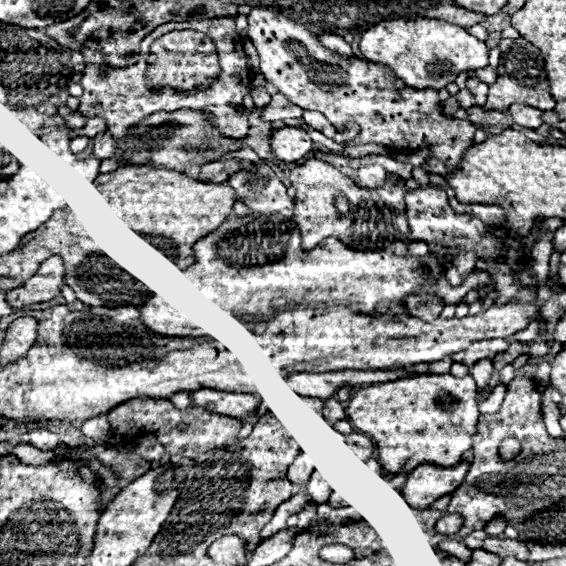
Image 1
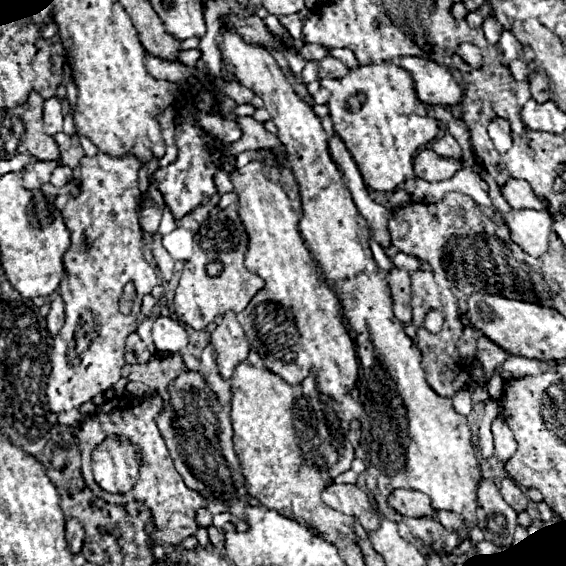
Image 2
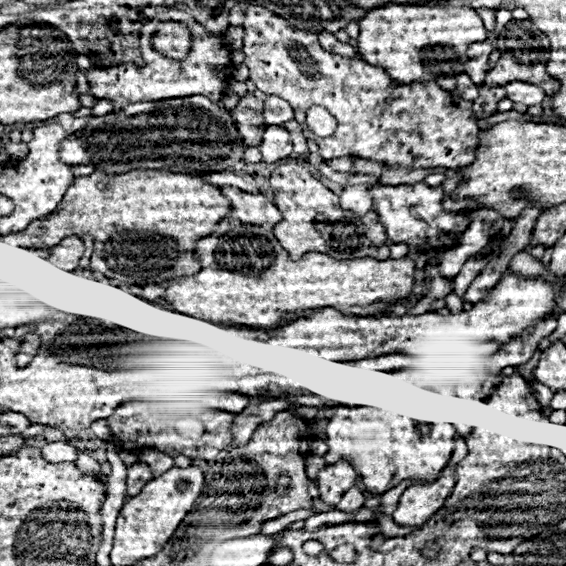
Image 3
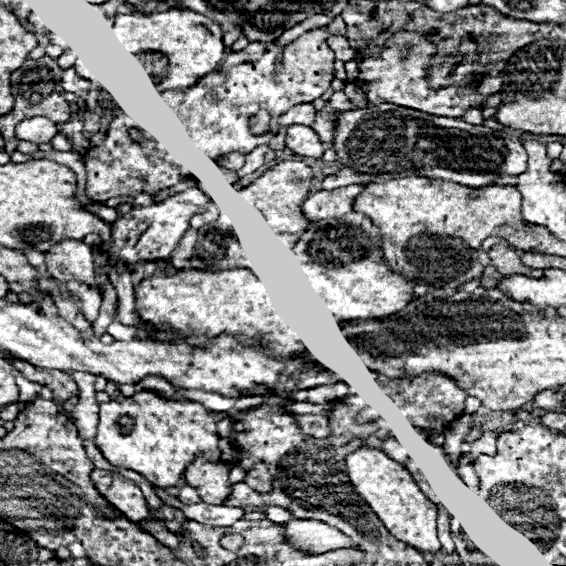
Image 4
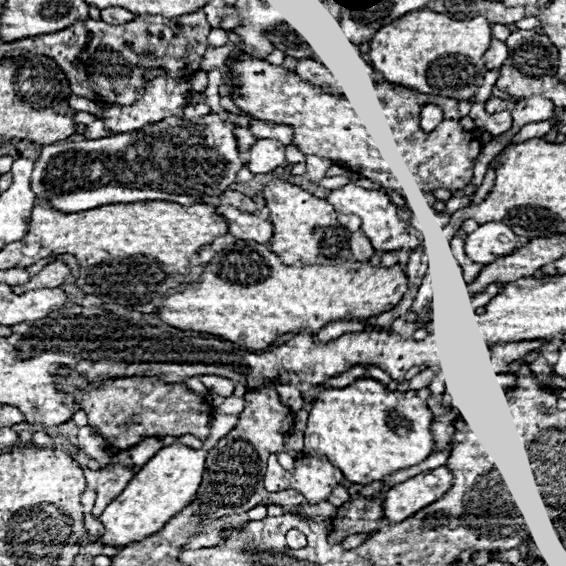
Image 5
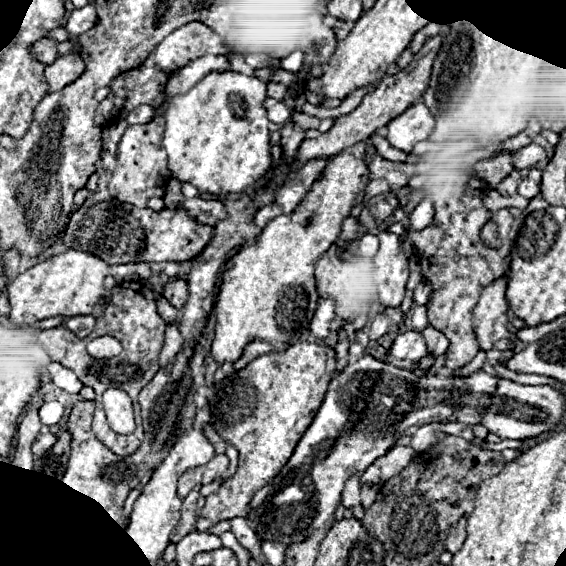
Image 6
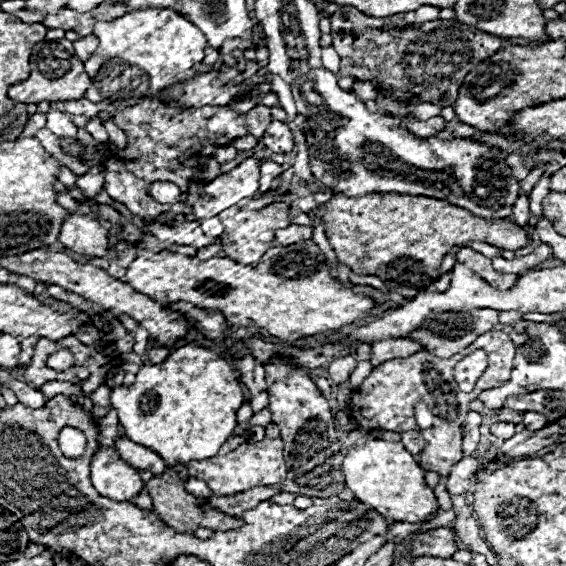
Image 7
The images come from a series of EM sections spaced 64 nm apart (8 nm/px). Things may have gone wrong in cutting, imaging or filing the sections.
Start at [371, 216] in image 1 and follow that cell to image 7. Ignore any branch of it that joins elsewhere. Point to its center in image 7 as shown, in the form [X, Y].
[248, 234]

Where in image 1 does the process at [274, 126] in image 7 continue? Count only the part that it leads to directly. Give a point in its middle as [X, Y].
[289, 144]

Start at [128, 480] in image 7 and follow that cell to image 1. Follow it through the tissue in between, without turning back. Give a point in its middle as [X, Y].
[425, 484]

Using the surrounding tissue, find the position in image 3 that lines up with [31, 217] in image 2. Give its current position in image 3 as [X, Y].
[436, 47]

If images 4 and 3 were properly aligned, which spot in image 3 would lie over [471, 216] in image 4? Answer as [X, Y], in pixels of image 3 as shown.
[111, 210]

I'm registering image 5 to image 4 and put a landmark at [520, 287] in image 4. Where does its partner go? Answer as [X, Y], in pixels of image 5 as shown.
[27, 304]

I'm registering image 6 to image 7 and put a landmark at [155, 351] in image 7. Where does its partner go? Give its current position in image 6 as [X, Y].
[281, 138]

